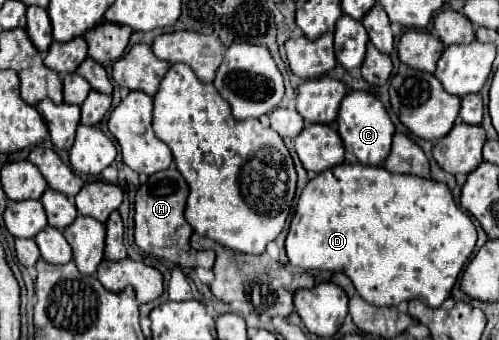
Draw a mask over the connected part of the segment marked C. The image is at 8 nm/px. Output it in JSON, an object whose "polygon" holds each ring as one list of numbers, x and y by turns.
{"polygon":[[349,92,339,108,337,116,337,130,343,138,345,150,355,154,357,160,365,166,381,166,381,162,391,152,391,142,395,134,395,126,385,110,385,106,369,92]]}

